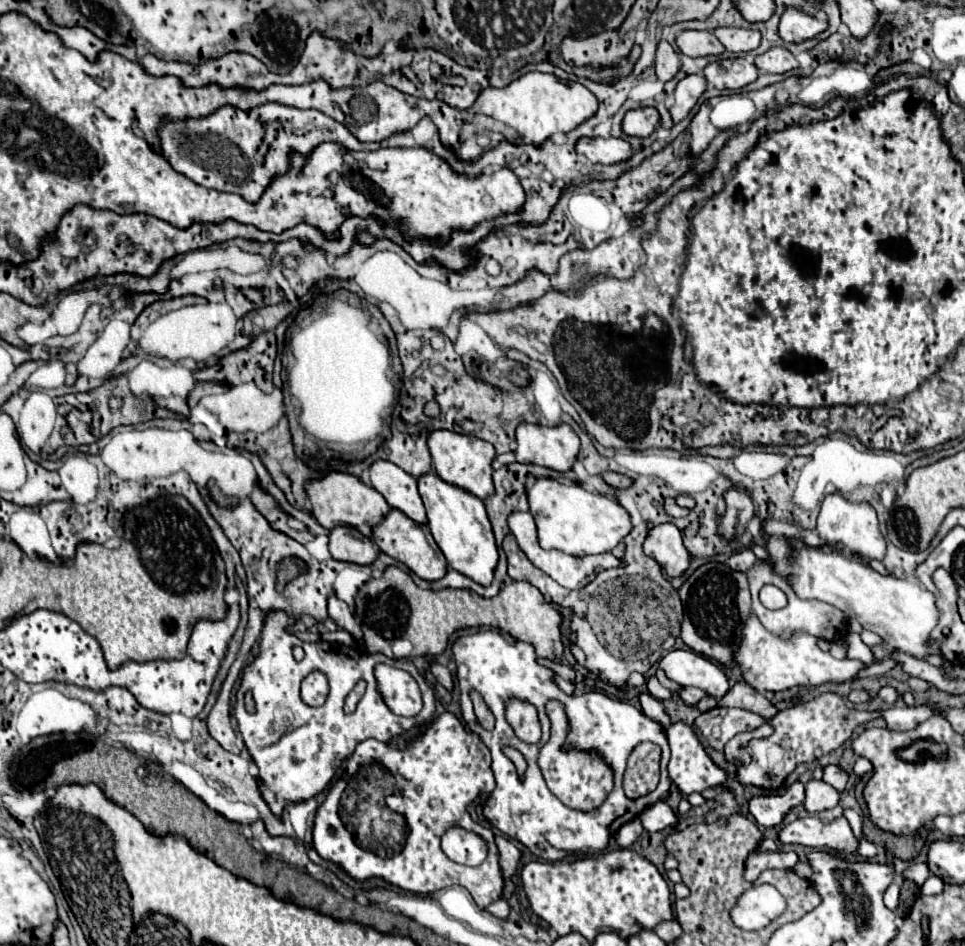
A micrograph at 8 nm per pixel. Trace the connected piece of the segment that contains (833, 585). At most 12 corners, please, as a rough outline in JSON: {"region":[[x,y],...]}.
{"region":[[835,552],[769,562],[799,598],[845,612],[891,648],[925,660],[939,610],[915,578],[881,576]]}

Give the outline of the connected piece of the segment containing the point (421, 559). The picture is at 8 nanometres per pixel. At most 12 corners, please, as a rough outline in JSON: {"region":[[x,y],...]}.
{"region":[[401,510],[375,526],[373,542],[427,582],[447,560],[427,526]]}

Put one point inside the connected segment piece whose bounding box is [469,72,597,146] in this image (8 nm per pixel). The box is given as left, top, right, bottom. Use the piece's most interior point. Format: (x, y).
(537, 105)

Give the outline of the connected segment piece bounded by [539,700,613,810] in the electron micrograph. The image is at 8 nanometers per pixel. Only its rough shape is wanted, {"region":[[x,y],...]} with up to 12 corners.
{"region":[[547,702],[551,738],[539,752],[549,790],[577,810],[613,786],[595,752],[563,752],[567,716]]}

